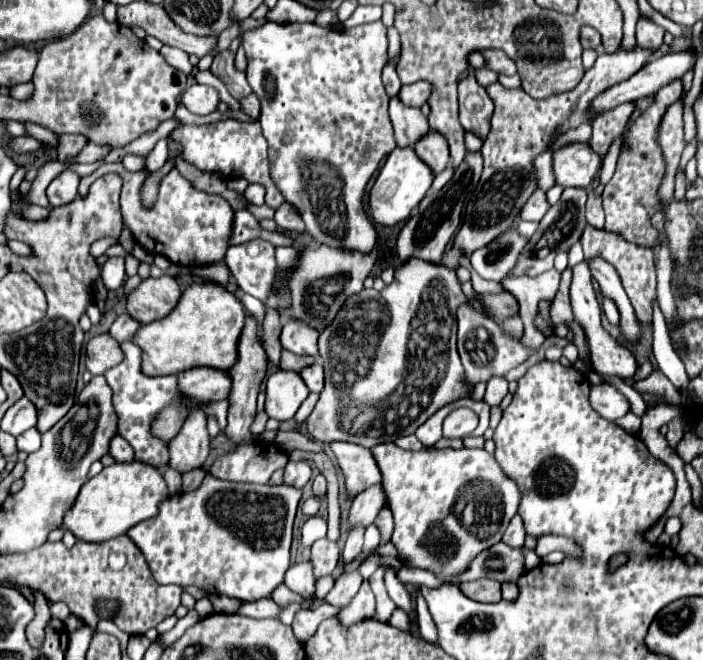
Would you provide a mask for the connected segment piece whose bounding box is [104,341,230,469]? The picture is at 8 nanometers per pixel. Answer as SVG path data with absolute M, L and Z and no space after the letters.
M126 341L126 343L122 343L122 349L124 349L124 361L120 365L108 369L104 373L104 377L114 393L112 403L114 403L116 415L118 415L118 433L130 443L138 461L150 463L158 469L164 469L170 465L170 441L154 437L154 433L152 433L152 423L164 407L176 407L180 411L186 411L186 415L190 415L194 409L202 409L206 417L216 417L220 429L224 429L228 407L230 407L228 399L212 401L212 403L192 403L180 395L176 375L148 377L142 373L142 349L138 345Z

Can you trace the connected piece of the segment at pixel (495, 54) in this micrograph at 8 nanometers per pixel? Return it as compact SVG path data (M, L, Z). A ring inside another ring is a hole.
M488 49L488 51L484 51L484 57L488 61L488 69L494 69L504 75L514 75L516 63L502 49Z

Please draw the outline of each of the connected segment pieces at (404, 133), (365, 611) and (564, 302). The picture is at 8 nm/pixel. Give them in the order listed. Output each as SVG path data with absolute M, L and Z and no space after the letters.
M400 97L390 99L390 119L394 125L394 135L398 147L412 147L424 133L430 131L428 119L418 107L408 107Z
M364 581L360 591L356 593L356 597L352 599L352 605L348 605L348 609L342 609L338 613L338 619L344 625L352 625L360 619L372 617L372 613L374 613L374 594L370 585Z
M566 269L562 273L562 281L560 281L560 289L552 301L552 307L550 307L550 315L552 315L552 321L558 325L558 323L570 323L574 321L574 313L572 313L572 303L570 303L570 277L572 277L572 271Z

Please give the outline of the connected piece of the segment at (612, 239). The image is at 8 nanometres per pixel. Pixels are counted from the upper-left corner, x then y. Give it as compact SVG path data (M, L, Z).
M590 225L584 229L584 233L580 237L580 243L582 243L586 259L602 257L616 267L616 271L622 277L622 285L624 285L624 289L630 297L630 303L636 311L636 317L644 325L650 325L652 323L652 301L656 297L656 269L654 269L652 249L638 247L634 243L628 243L628 241L620 239L616 233L610 233L606 229L596 229L596 227L590 227Z

